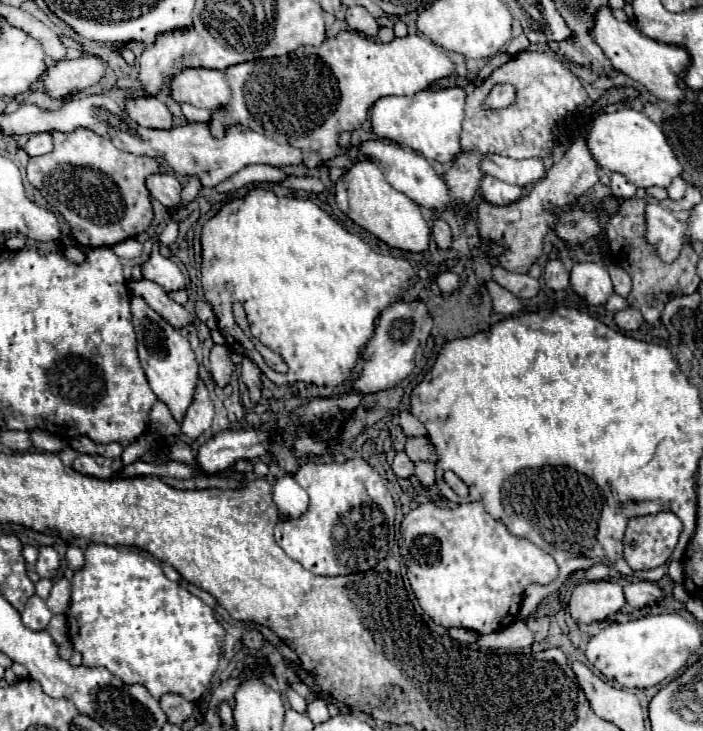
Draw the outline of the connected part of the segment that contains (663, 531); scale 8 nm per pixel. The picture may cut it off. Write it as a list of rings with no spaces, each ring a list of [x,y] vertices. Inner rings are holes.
[[[656,512],[656,514],[632,518],[624,534],[624,560],[634,570],[642,570],[642,568],[650,570],[662,566],[672,556],[680,532],[682,532],[682,522],[674,512]]]

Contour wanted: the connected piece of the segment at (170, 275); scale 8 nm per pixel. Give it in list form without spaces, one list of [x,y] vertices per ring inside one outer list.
[[[152,252],[150,258],[142,264],[144,276],[156,284],[160,284],[164,290],[174,292],[174,290],[184,290],[186,288],[186,278],[176,262],[170,258],[164,258],[160,252]]]

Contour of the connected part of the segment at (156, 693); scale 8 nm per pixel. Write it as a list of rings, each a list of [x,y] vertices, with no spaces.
[[[92,544],[84,552],[84,558],[84,568],[74,572],[70,582],[72,600],[66,612],[72,646],[82,654],[84,664],[104,666],[128,686],[142,684],[156,700],[168,692],[180,694],[190,702],[198,700],[210,688],[224,638],[224,628],[214,616],[214,610],[180,584],[170,582],[160,562],[144,552]]]

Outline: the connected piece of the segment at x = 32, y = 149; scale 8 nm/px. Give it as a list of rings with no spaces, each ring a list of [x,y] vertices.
[[[48,132],[44,134],[32,134],[28,138],[28,142],[22,146],[22,150],[28,154],[28,156],[42,156],[42,154],[48,154],[52,150],[52,136]]]

